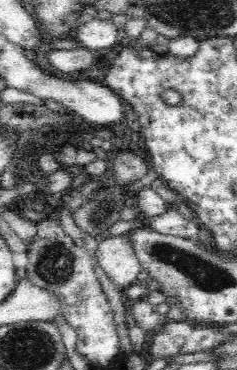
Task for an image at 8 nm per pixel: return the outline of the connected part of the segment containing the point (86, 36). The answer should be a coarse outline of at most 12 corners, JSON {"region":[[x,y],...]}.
{"region":[[95,17],[78,27],[76,41],[92,52],[111,49],[122,34]]}

